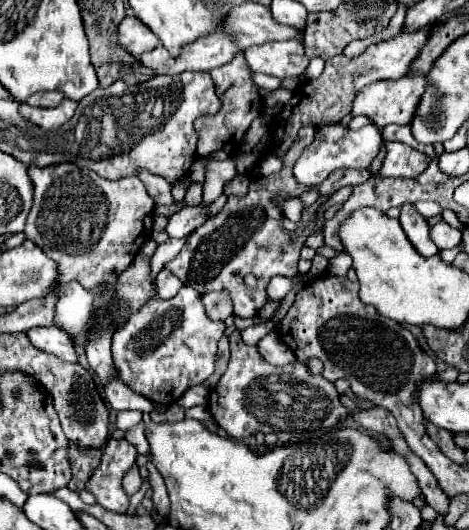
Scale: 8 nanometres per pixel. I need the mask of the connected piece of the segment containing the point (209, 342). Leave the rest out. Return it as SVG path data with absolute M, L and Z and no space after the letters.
M182 287L176 297L162 301L162 299L150 299L138 313L134 313L122 329L118 329L112 337L112 357L116 369L120 369L120 375L124 383L128 383L134 391L148 397L152 403L158 405L170 405L180 399L180 395L192 387L206 381L214 371L216 361L216 343L224 335L224 323L222 321L210 321L204 315L204 307L200 303L200 295L192 291L192 287Z

